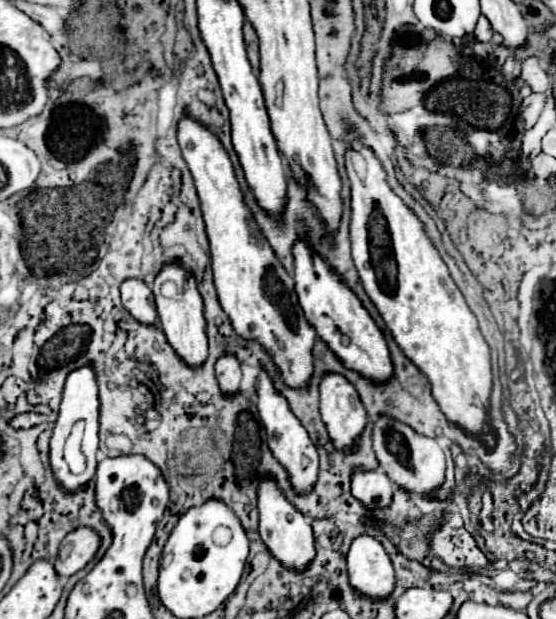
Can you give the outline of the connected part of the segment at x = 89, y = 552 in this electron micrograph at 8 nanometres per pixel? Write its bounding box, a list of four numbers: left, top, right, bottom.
[56,528,100,576]

